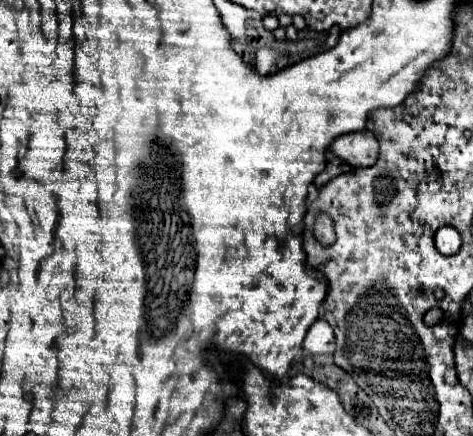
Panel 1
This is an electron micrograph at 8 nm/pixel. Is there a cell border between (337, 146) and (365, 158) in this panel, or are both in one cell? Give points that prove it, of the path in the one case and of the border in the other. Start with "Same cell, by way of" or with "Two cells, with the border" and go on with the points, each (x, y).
Same cell, by way of (352, 150)

